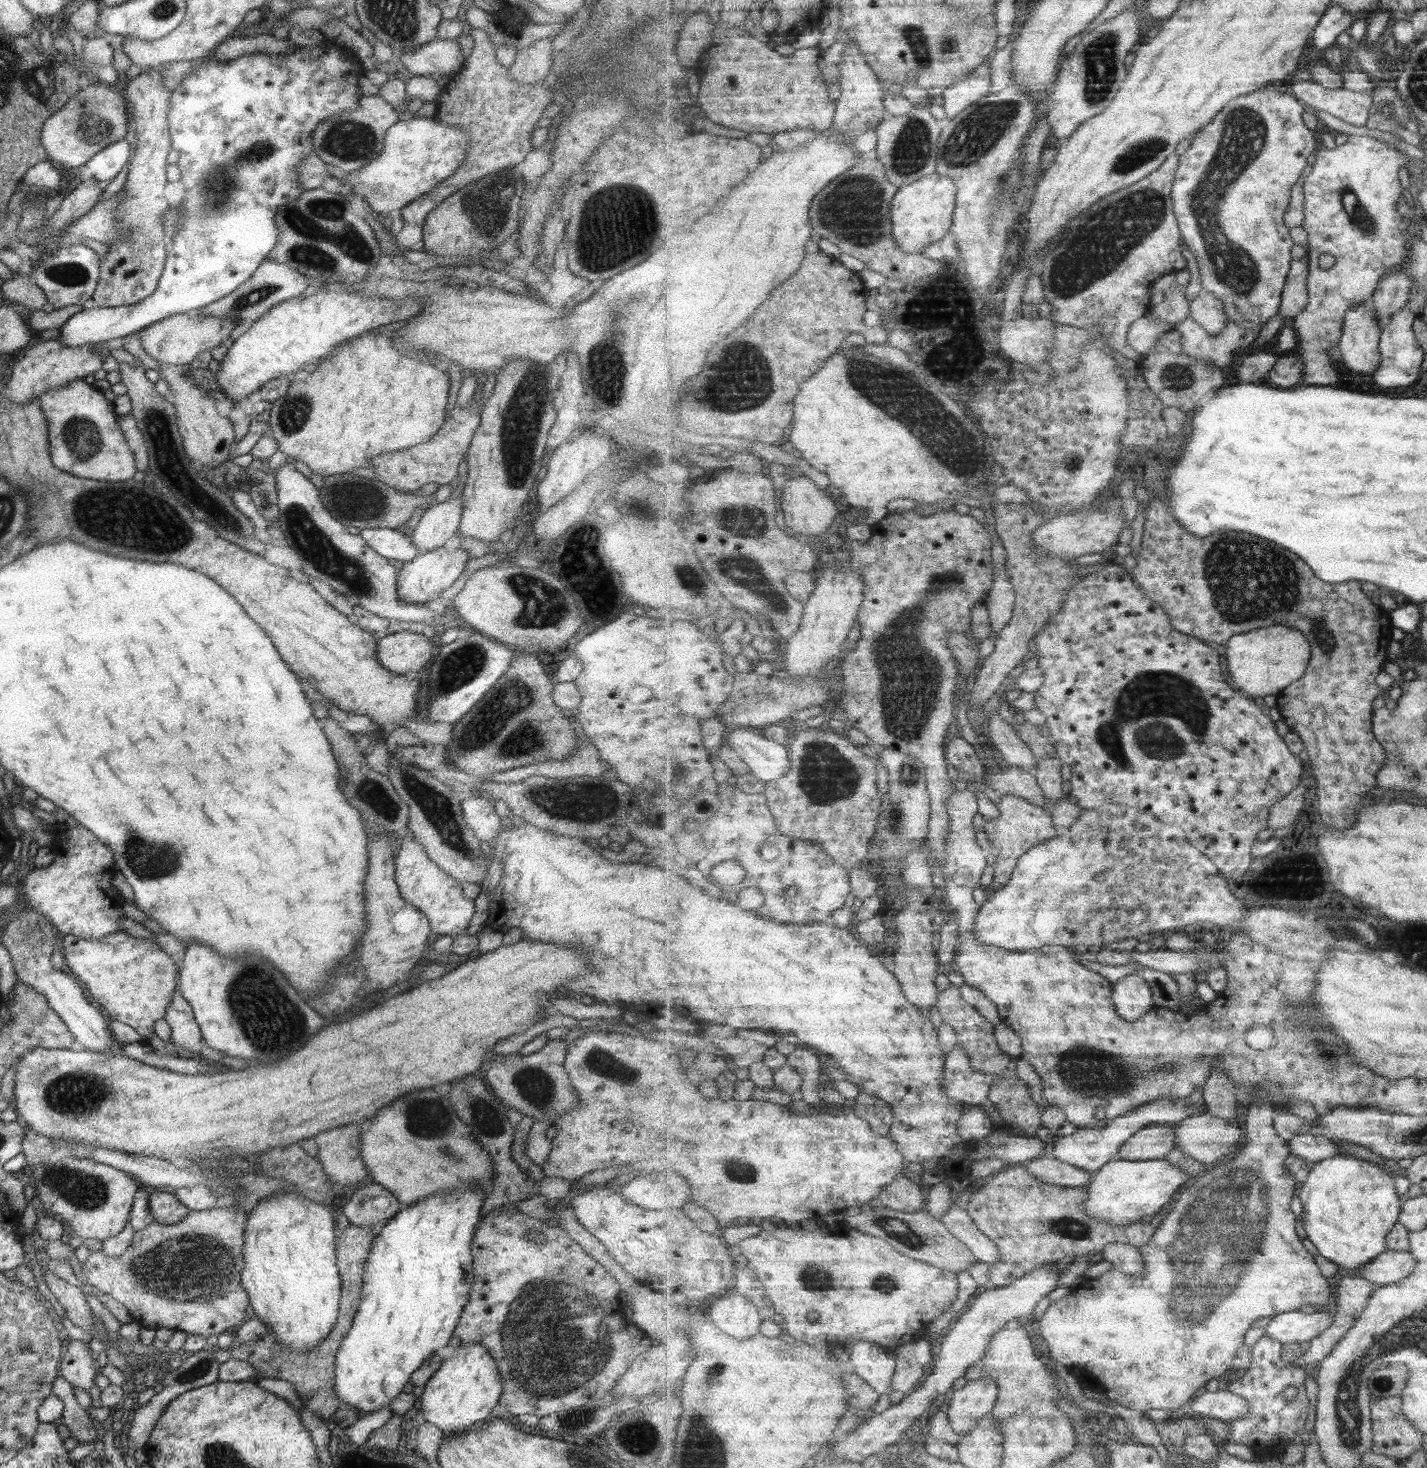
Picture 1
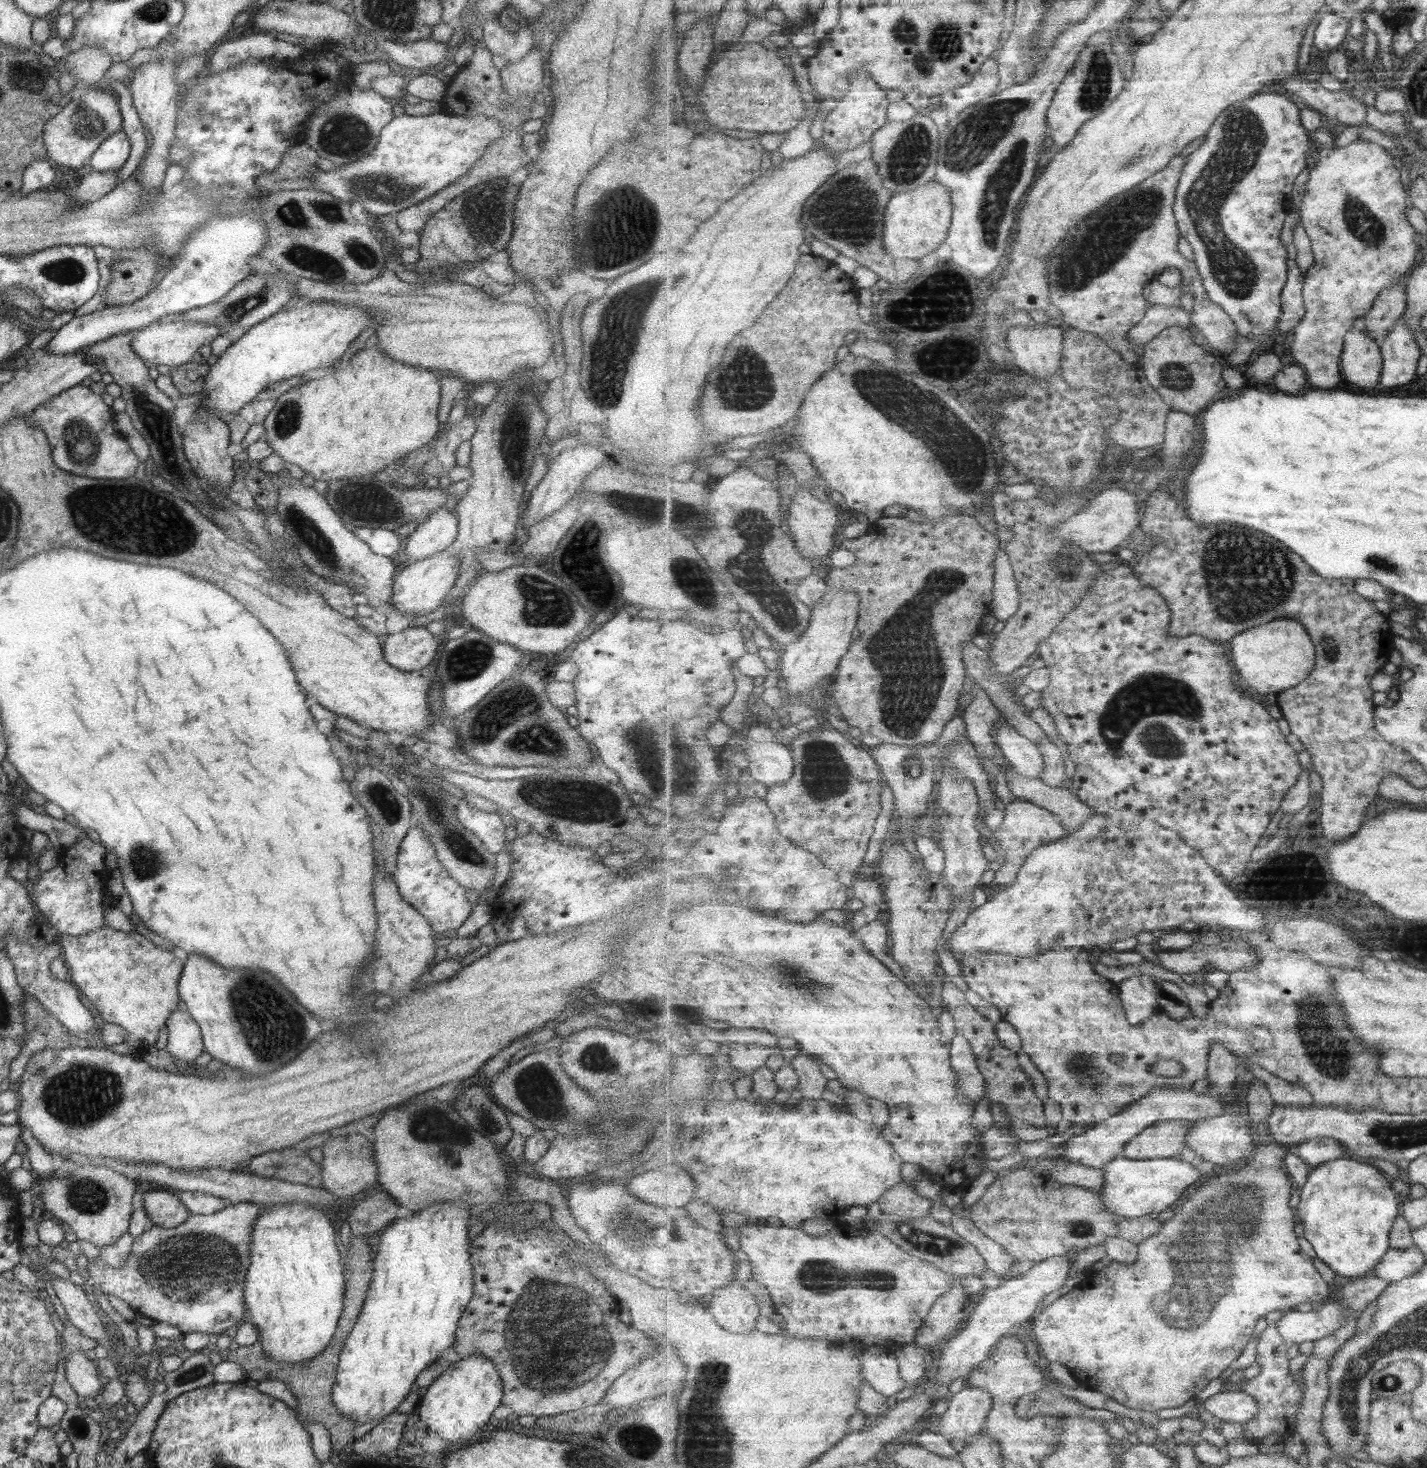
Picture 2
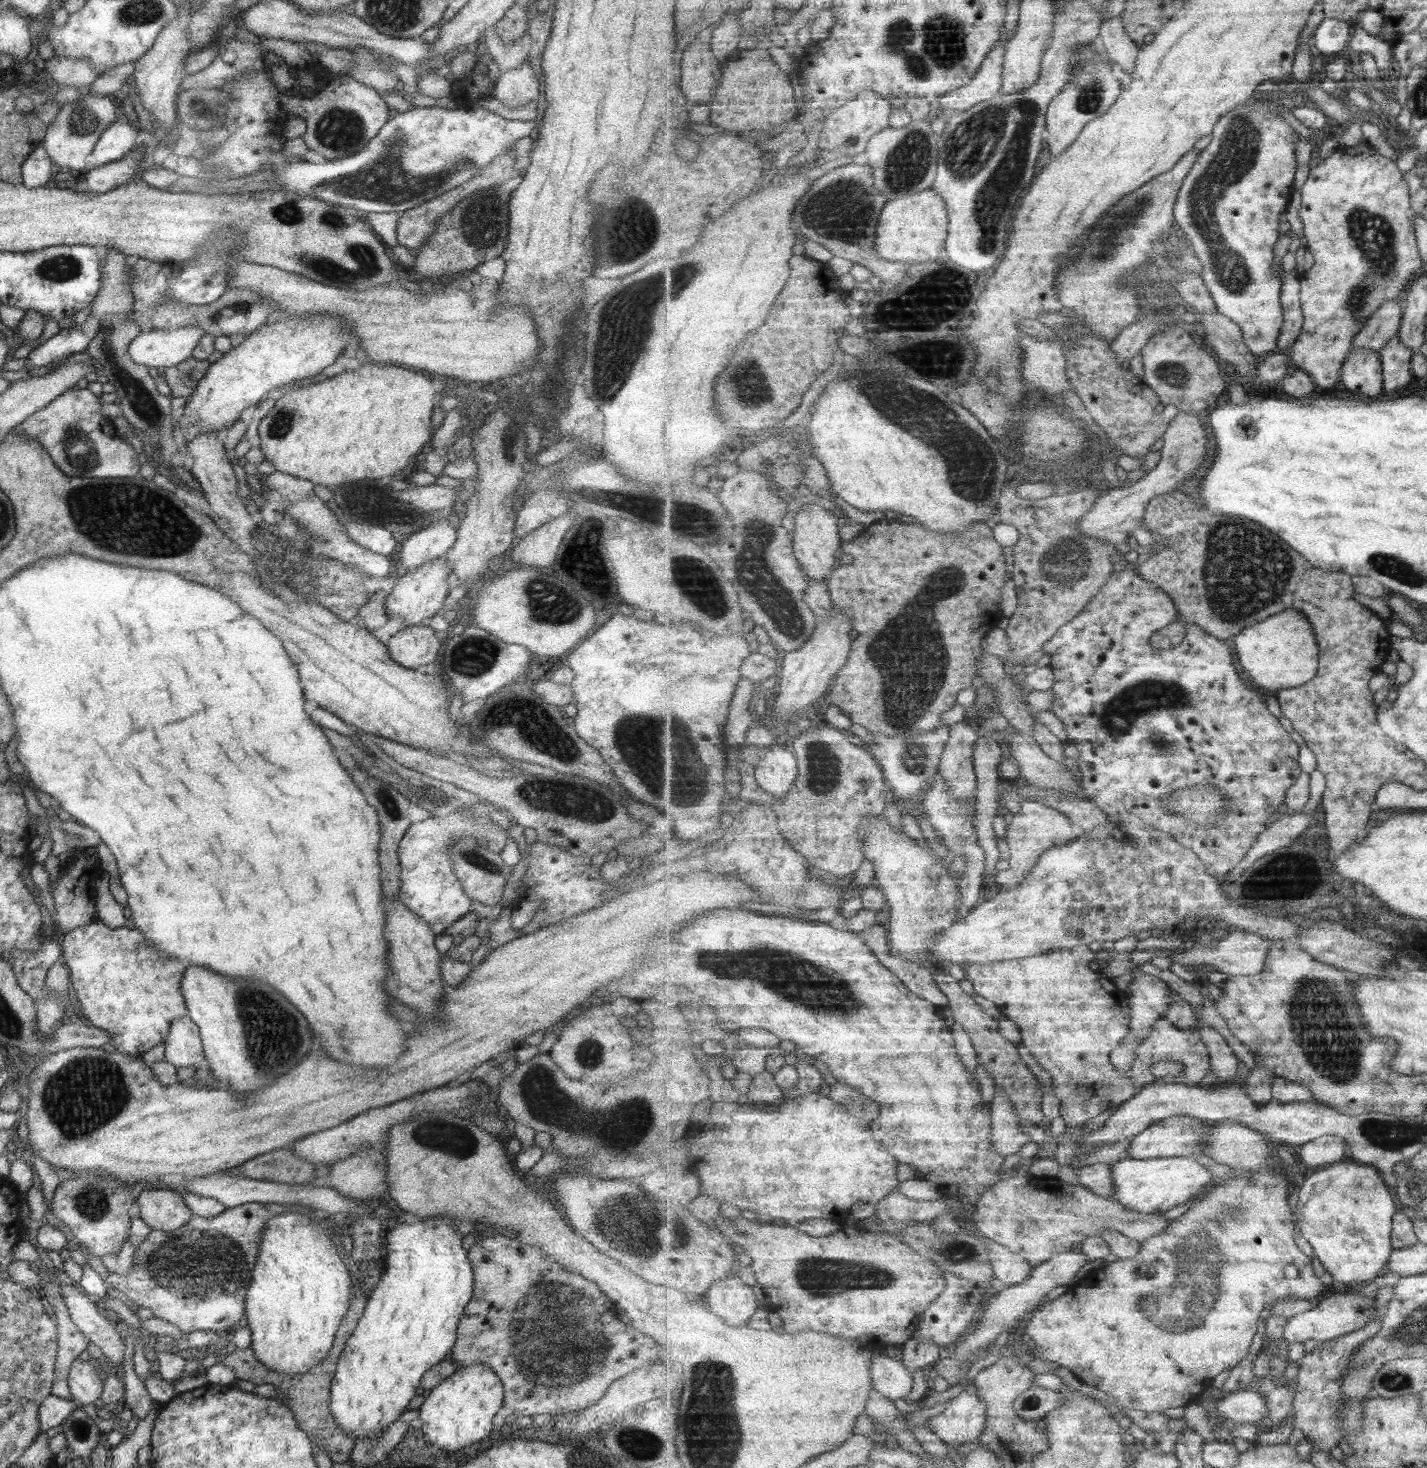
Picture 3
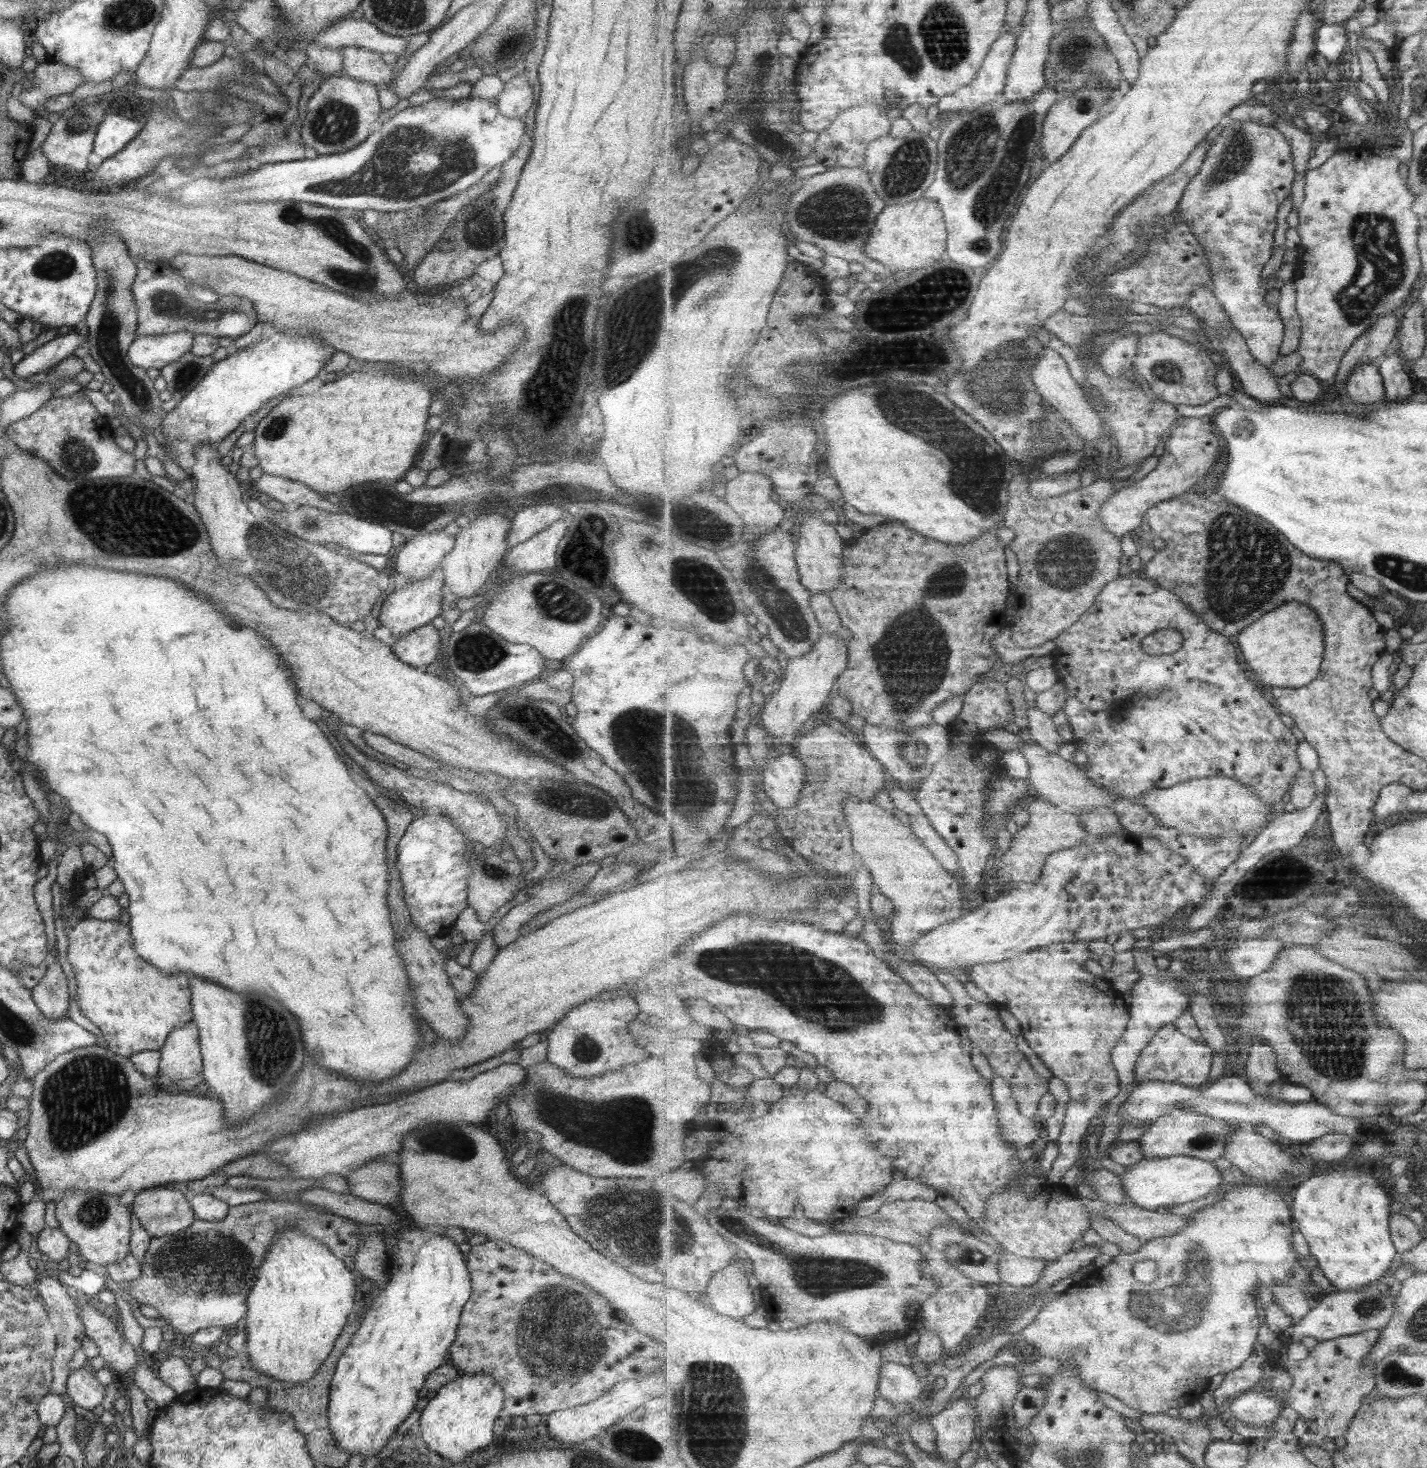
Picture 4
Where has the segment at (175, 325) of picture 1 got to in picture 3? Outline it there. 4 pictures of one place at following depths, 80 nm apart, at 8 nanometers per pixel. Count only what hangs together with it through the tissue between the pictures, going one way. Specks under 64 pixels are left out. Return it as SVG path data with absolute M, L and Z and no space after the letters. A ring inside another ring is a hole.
M195 326L140 332L128 347L133 363L149 368L171 368L191 357L203 330Z

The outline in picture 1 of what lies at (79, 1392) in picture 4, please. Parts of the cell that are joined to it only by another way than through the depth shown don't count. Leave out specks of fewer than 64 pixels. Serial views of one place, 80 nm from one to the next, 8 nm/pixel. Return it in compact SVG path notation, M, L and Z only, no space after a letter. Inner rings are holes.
M68 1340L64 1344L58 1364L58 1375L71 1386L86 1393L93 1386L98 1369L91 1359L91 1351L84 1341Z

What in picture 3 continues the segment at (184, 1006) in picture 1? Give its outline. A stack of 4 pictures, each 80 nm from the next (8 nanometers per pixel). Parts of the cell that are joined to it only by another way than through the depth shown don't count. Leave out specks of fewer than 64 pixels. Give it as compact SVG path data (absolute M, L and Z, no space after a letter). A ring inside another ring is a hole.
M185 1014L170 1024L164 1040L164 1060L178 1068L198 1068L203 1060L201 1039L198 1028Z

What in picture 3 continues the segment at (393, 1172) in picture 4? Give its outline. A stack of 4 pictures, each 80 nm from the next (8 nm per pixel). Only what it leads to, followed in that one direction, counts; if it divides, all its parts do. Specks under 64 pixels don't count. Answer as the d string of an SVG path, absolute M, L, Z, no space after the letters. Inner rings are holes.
M368 1146L336 1160L329 1175L321 1177L320 1187L335 1189L345 1198L379 1200L388 1191L386 1166L386 1150Z

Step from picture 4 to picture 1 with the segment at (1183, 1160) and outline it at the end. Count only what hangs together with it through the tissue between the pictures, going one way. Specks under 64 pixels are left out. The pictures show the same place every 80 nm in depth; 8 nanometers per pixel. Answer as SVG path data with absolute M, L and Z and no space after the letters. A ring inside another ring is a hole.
M1120 1158L1108 1162L1097 1174L1092 1175L1092 1181L1086 1187L1089 1193L1084 1204L1086 1213L1118 1227L1127 1226L1140 1221L1143 1216L1159 1214L1187 1180L1188 1174L1181 1167L1165 1159L1130 1161Z

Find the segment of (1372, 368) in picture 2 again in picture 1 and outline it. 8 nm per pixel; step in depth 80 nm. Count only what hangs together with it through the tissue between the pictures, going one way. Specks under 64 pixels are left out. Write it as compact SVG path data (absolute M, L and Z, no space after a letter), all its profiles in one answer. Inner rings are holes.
M1371 300L1356 304L1346 313L1344 334L1337 347L1339 356L1335 361L1343 363L1353 375L1373 377L1382 360L1382 332Z

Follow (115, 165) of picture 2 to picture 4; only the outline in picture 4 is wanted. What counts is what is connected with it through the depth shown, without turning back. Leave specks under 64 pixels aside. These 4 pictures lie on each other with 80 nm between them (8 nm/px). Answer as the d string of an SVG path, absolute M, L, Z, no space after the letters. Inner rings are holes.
M117 114L103 115L94 134L92 152L105 160L122 148L141 130L143 121Z

